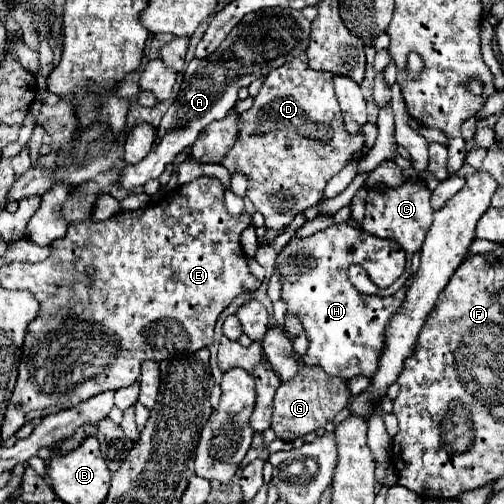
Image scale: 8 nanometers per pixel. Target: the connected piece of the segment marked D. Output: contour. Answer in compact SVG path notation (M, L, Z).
M301 53L293 61L281 65L279 69L273 69L265 77L253 107L239 115L237 143L223 157L221 165L225 165L231 173L239 171L247 175L249 179L247 197L257 207L257 211L265 217L265 225L269 229L283 229L293 221L295 215L317 205L323 197L327 181L337 171L341 171L343 165L351 159L351 155L361 149L365 143L363 135L347 133L331 79L333 75L329 71L311 69L307 63L307 55Z

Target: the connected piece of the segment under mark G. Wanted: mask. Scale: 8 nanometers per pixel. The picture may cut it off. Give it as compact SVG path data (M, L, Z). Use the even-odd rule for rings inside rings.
M299 367L291 383L283 383L273 399L273 421L271 429L277 439L293 441L309 431L323 429L335 419L335 415L349 403L349 391L345 379L331 379L321 367Z

